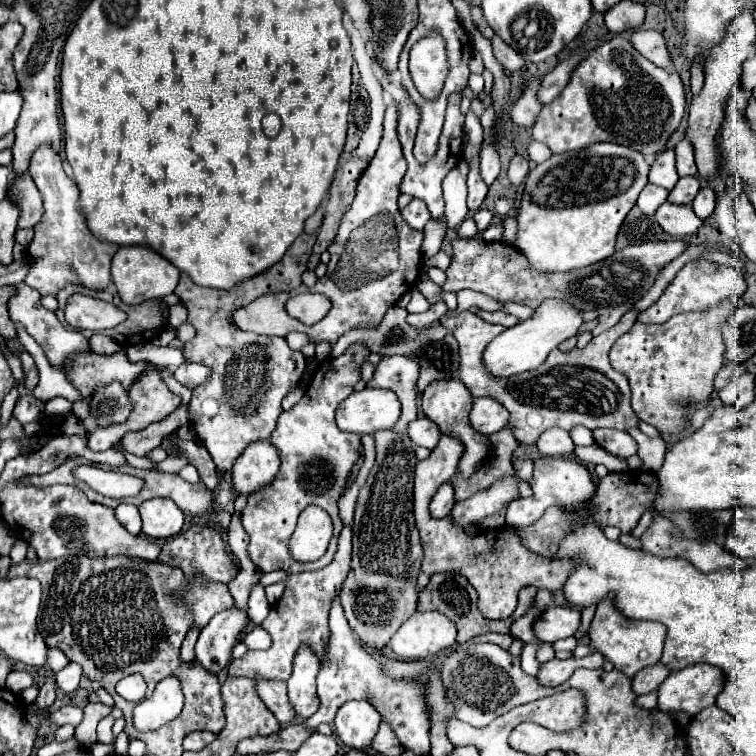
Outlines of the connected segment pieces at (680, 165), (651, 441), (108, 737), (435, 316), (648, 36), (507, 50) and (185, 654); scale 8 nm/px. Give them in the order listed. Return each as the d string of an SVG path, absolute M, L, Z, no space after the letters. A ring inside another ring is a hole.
M682 139L676 145L674 151L676 151L676 169L678 169L678 175L680 177L696 175L698 169L696 169L696 163L694 163L694 149L690 147L690 143L686 143L686 139Z
M638 427L626 429L638 443L638 457L642 459L642 469L644 471L658 471L662 461L664 461L664 453L666 453L666 441L658 435L658 437L648 437L644 435Z
M108 715L104 717L100 723L98 723L98 743L108 743L108 745L114 745L114 735L112 735L112 725L114 725L114 719Z
M438 301L438 303L434 303L434 305L430 305L430 309L424 311L424 313L408 315L408 323L414 325L414 327L430 327L430 325L436 323L436 321L442 317L442 313L446 313L446 311L448 311L446 303L444 303L444 301Z
M634 31L630 35L630 43L642 57L652 61L658 67L668 67L670 65L670 53L666 49L666 41L658 31Z
M498 35L492 37L492 49L494 49L494 57L498 59L498 63L500 63L504 69L508 69L508 71L518 71L518 69L524 65L522 57L520 57L512 47L508 47L502 39L498 39Z
M190 627L190 631L186 633L186 639L182 643L182 661L194 661L194 645L196 645L196 639L200 635L200 629L198 627Z

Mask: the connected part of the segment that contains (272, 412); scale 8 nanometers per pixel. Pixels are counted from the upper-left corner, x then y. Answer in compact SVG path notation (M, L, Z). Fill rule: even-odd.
M304 231L274 267L234 285L230 291L200 287L190 279L190 275L180 275L180 283L174 293L186 305L188 323L196 329L196 337L184 343L186 361L212 367L210 381L192 391L190 423L210 451L220 473L232 469L234 461L240 457L250 441L268 439L272 435L272 431L276 429L276 421L282 413L280 403L290 391L294 391L294 385L302 381L308 363L300 351L288 349L286 341L264 341L262 335L240 331L232 323L232 311L248 305L258 295L270 291L290 291L298 287L300 275L306 271L306 261L312 253L314 239L316 233ZM204 399L218 401L216 417L208 417L202 413L200 405Z

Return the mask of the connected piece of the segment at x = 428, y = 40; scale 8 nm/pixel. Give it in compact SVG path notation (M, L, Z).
M438 33L420 39L410 51L410 75L416 89L426 99L436 99L446 79L448 63L444 41Z

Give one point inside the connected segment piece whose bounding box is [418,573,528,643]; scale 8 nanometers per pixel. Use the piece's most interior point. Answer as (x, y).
(451, 593)

